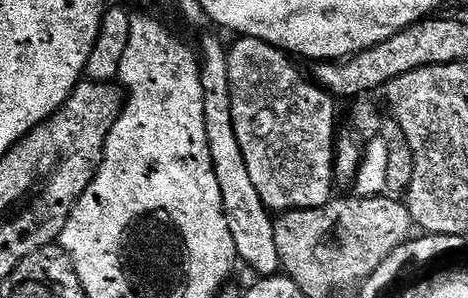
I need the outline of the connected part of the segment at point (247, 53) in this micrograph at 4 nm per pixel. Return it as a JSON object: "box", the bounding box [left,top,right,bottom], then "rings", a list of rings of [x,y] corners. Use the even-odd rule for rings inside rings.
{"box":[226,37,336,214],"rings":[[[238,37],[235,45],[229,46],[226,58],[228,59],[228,83],[230,84],[230,98],[232,99],[232,123],[236,127],[236,139],[240,143],[240,151],[244,155],[244,164],[248,166],[248,176],[252,178],[252,184],[256,187],[260,199],[266,204],[266,208],[275,214],[291,211],[305,211],[307,209],[323,209],[335,196],[334,183],[334,146],[336,144],[336,132],[334,133],[334,105],[335,98],[319,85],[313,84],[309,76],[306,77],[294,66],[295,58],[284,49],[277,49],[274,45],[264,43],[264,39],[255,37]]]}

